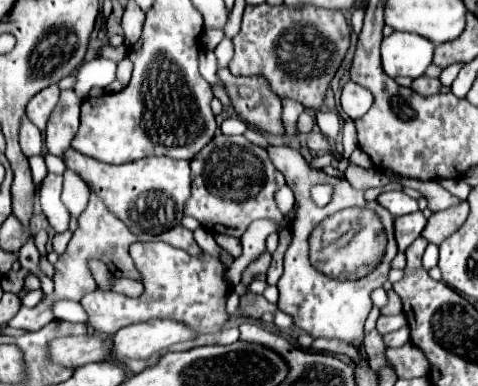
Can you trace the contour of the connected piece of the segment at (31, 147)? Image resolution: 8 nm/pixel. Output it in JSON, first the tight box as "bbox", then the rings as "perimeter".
{"bbox":[19,117,43,157],"perimeter":[[[23,117],[23,125],[21,125],[21,133],[19,133],[19,143],[21,143],[21,151],[23,151],[25,157],[41,155],[41,147],[43,147],[41,131],[27,117]]]}

